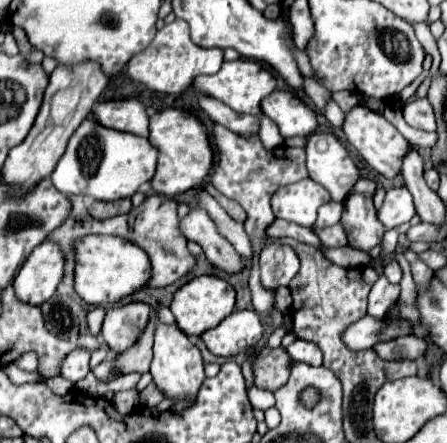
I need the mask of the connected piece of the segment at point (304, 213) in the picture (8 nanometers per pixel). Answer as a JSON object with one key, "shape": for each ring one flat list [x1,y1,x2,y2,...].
{"shape":[[304,178,280,188,272,196,272,210,276,218,312,228,318,208,326,202,330,202,330,194,326,192,326,188,312,182,310,178]]}

